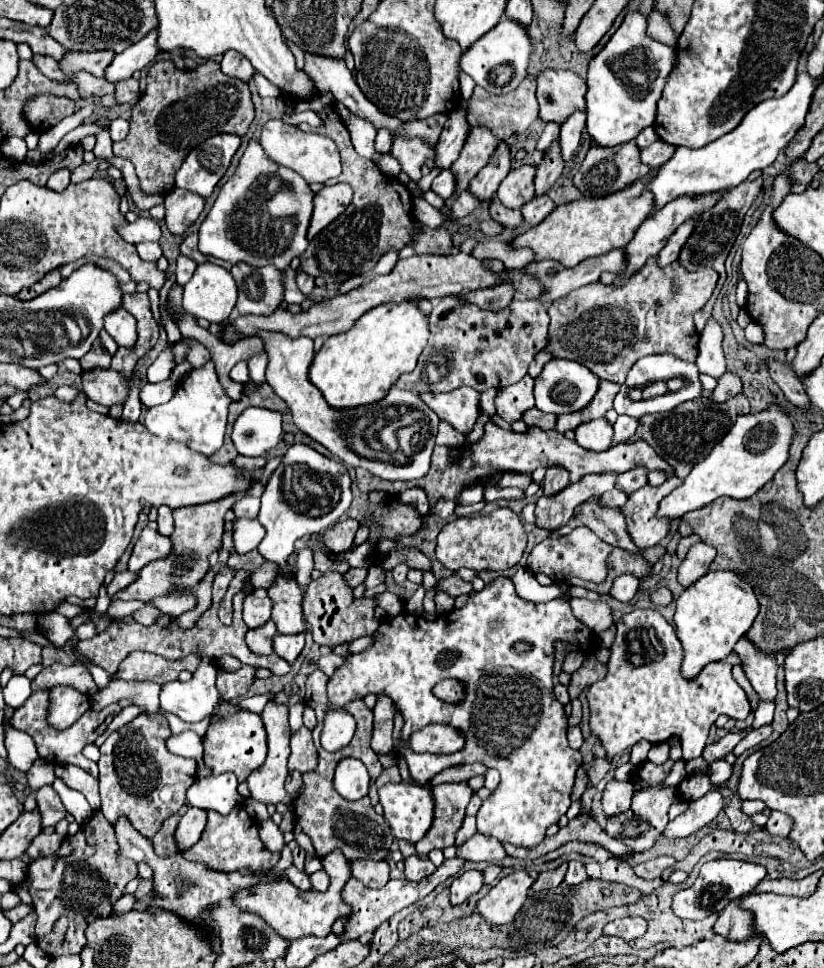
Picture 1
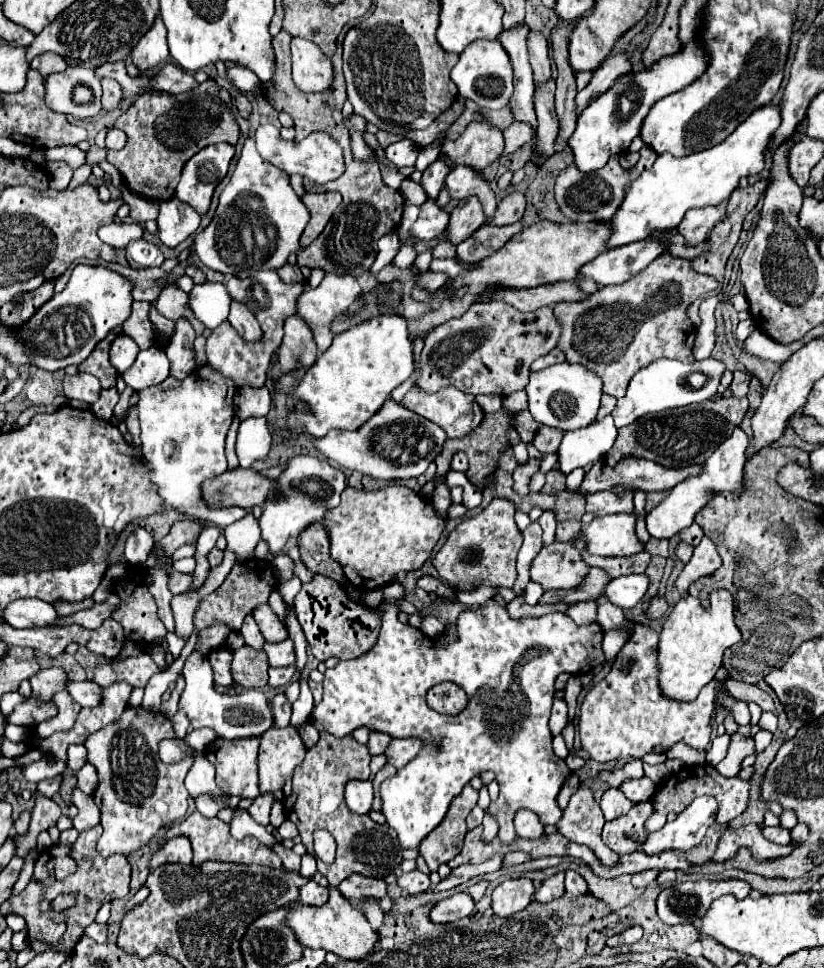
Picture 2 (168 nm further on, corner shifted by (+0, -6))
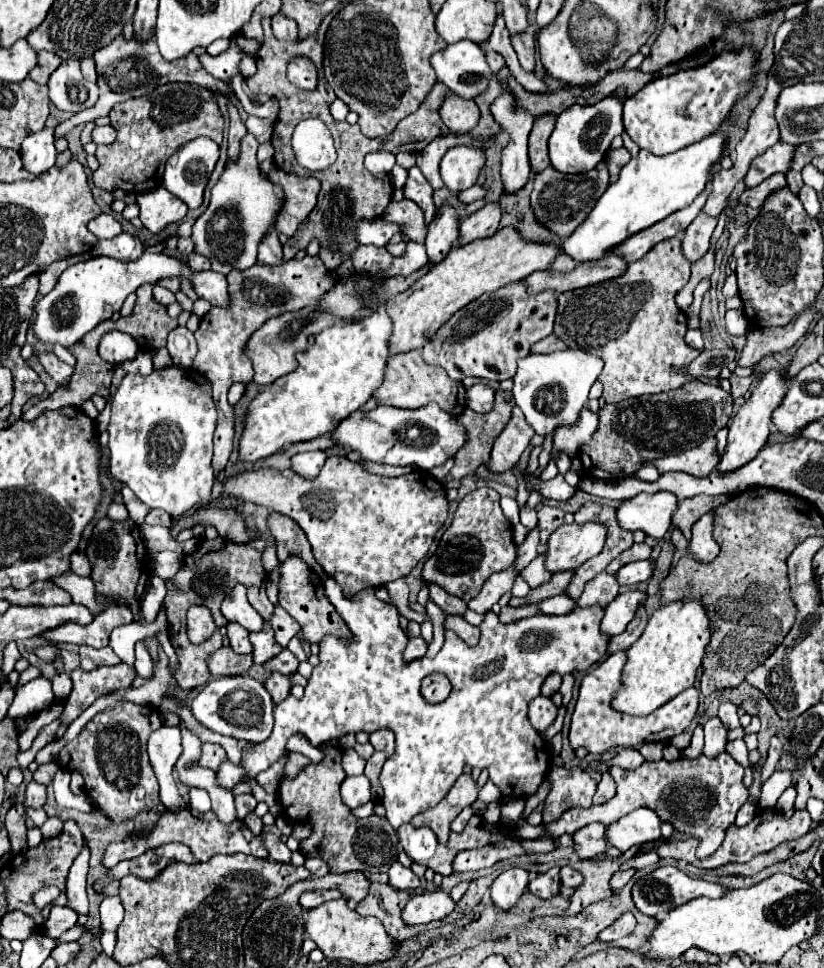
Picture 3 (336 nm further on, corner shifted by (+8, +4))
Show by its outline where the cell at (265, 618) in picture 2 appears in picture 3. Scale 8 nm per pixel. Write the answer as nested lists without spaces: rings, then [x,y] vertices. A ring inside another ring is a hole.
[[[235,586],[231,590],[231,594],[227,594],[227,598],[221,604],[221,612],[227,620],[239,622],[249,632],[259,632],[265,626],[263,616],[249,604],[247,594],[245,594],[245,586]]]

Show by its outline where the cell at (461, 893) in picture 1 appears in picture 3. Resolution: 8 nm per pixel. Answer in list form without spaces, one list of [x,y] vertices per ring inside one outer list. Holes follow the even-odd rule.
[[[443,890],[435,892],[423,892],[413,896],[405,910],[403,910],[403,920],[407,924],[427,924],[431,920],[441,920],[447,914],[451,914],[455,908],[455,902],[451,896]]]

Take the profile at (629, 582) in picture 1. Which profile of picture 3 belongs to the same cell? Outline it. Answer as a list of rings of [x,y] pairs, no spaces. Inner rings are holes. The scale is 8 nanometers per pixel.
[[[643,560],[643,562],[629,562],[615,574],[615,578],[617,578],[617,582],[621,586],[633,586],[633,584],[649,580],[651,572],[653,570],[651,570],[651,564],[647,560]]]

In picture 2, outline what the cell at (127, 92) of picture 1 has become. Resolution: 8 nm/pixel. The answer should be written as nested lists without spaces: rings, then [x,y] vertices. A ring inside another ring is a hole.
[[[103,78],[101,88],[103,88],[103,110],[115,110],[121,104],[119,84],[111,78]]]

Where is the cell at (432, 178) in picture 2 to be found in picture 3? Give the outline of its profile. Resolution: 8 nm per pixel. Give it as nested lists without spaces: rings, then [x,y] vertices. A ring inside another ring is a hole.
[[[413,166],[409,170],[409,178],[405,182],[403,192],[405,192],[405,198],[417,202],[423,208],[425,222],[429,224],[433,220],[435,212],[437,212],[437,208],[433,204],[433,188],[431,188],[431,184],[427,182],[427,178],[423,176],[423,172],[417,166]]]

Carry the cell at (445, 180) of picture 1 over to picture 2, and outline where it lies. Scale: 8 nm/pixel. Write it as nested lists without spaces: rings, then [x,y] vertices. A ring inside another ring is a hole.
[[[455,166],[445,180],[445,186],[451,192],[451,198],[463,200],[467,196],[477,196],[479,202],[483,204],[483,210],[487,214],[487,218],[491,218],[495,214],[497,202],[495,202],[495,194],[491,192],[489,184],[485,182],[485,178],[481,176],[481,172],[473,170],[471,166]]]

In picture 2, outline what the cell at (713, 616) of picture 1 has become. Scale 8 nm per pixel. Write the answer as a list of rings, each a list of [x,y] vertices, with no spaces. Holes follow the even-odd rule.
[[[727,590],[711,592],[707,606],[701,606],[701,602],[693,596],[683,596],[675,604],[673,612],[663,622],[657,644],[657,680],[663,696],[677,702],[691,702],[697,698],[701,688],[707,686],[721,668],[723,652],[741,640],[741,632],[733,618],[733,596]]]

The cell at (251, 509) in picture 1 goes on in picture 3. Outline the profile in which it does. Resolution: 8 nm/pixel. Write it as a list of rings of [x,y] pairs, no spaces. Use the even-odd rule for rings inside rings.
[[[167,366],[161,370],[155,370],[149,376],[135,376],[135,374],[127,374],[117,390],[117,394],[113,396],[113,412],[111,412],[111,422],[109,422],[109,448],[111,448],[111,474],[125,482],[139,498],[141,502],[145,502],[149,508],[161,508],[165,510],[171,518],[207,506],[213,496],[211,496],[211,488],[213,488],[215,478],[213,478],[213,468],[211,468],[211,450],[213,450],[213,434],[215,434],[215,426],[217,426],[217,410],[215,410],[215,402],[213,402],[213,394],[211,394],[211,382],[209,378],[205,378],[203,374],[199,374],[193,368],[179,368],[179,366]]]

